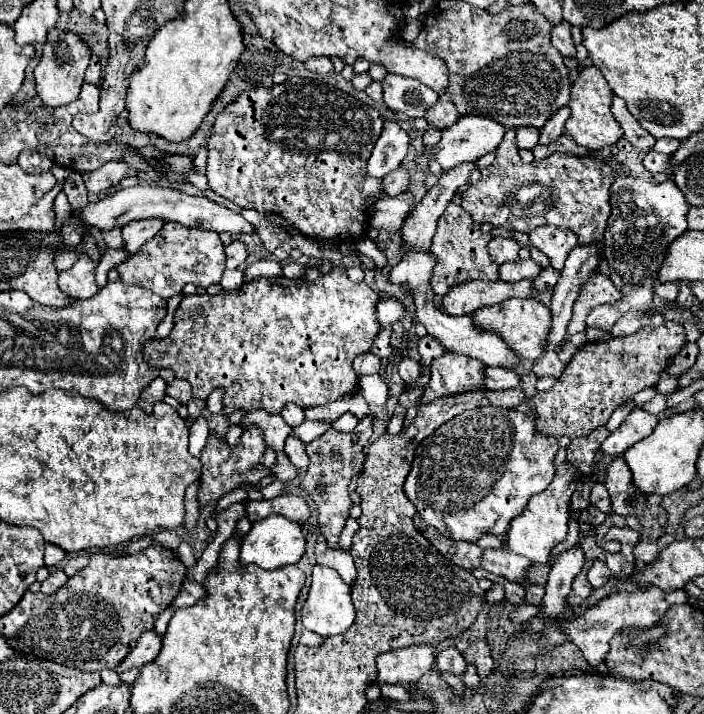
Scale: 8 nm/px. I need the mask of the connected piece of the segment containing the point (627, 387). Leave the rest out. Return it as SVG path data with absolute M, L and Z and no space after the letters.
M664 321L658 327L644 327L626 337L584 343L562 371L562 377L548 391L538 391L528 405L536 411L536 433L544 437L584 437L596 427L608 423L614 409L628 403L638 391L656 387L660 373L666 371L668 359L686 345L684 327L676 321Z

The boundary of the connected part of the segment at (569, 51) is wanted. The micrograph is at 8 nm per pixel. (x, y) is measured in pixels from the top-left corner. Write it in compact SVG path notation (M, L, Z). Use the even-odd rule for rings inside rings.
M556 25L552 31L552 43L564 57L576 57L576 45L570 35L570 25Z

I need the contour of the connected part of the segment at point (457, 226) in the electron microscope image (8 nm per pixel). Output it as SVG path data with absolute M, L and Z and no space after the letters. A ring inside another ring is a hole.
M450 203L444 215L438 219L438 229L432 239L432 253L438 257L438 265L432 277L432 289L436 295L446 295L450 287L482 279L482 277L498 277L498 265L490 259L486 245L490 241L488 233L480 231L480 225L472 221L472 217L460 207Z

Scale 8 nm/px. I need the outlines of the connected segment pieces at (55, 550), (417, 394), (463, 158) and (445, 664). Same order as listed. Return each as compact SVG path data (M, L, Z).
M46 543L46 555L44 555L46 567L54 567L54 565L58 565L64 557L66 557L66 553L62 553L62 549L60 549L60 547Z
M416 387L416 389L412 389L412 391L404 391L404 393L400 395L398 403L407 409L404 428L408 427L408 425L410 425L412 422L412 419L416 417L416 405L420 403L420 399L422 399L422 393L424 393L424 387Z
M462 117L458 119L456 125L448 127L442 131L442 139L438 145L434 147L428 147L424 151L424 155L420 155L416 159L416 167L422 169L422 171L428 171L428 159L434 157L444 169L452 169L460 163L474 163L478 161L482 155L490 153L490 151L496 151L498 145L502 143L502 137L504 137L506 129L502 125L498 125L496 121L490 121L488 117Z
M444 647L436 655L438 671L450 671L454 675L462 675L466 671L466 659L456 647Z

